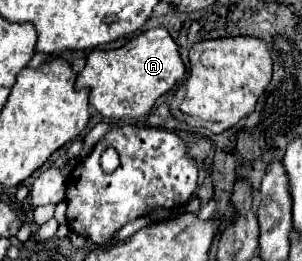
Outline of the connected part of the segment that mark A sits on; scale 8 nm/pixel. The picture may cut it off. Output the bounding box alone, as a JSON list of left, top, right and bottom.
[74,28,186,120]

